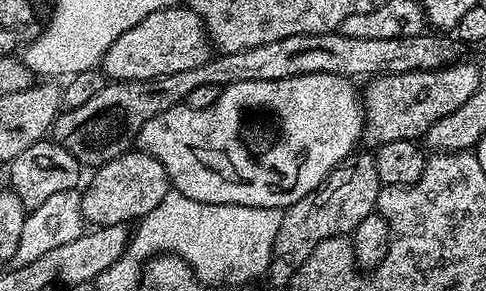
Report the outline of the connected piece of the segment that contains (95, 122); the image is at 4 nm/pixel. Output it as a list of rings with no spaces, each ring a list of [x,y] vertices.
[[[339,31],[303,33],[302,35],[290,35],[286,39],[274,39],[274,43],[262,43],[262,47],[250,47],[246,51],[220,53],[190,71],[178,71],[165,77],[152,77],[149,81],[121,81],[116,79],[105,84],[104,89],[98,91],[92,99],[82,104],[82,107],[64,109],[57,117],[56,124],[52,126],[50,133],[56,144],[66,147],[66,151],[70,151],[70,155],[74,155],[81,166],[88,167],[88,165],[92,165],[91,167],[99,167],[105,165],[107,161],[121,157],[133,148],[141,123],[148,121],[162,111],[179,106],[183,102],[180,101],[183,97],[190,96],[195,89],[200,89],[203,85],[223,87],[234,83],[277,81],[294,75],[314,75],[315,73],[338,75],[349,79],[357,79],[356,77],[371,79],[386,73],[413,73],[414,71],[445,68],[451,62],[448,61],[452,57],[451,47],[443,45],[436,37],[428,36],[395,37],[394,39],[354,39],[350,35]]]

